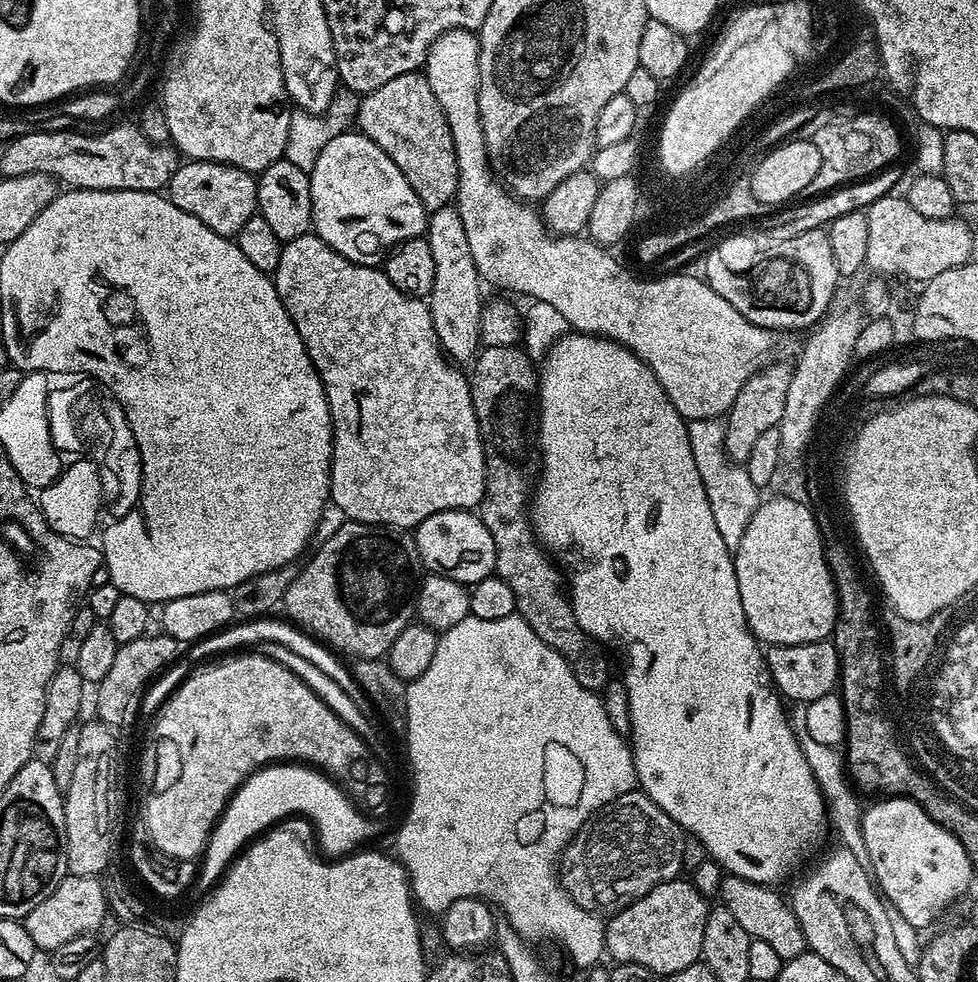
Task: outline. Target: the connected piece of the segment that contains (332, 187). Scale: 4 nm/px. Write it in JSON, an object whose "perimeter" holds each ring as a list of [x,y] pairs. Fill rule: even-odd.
{"perimeter":[[[359,130],[340,132],[330,138],[326,146],[322,146],[322,154],[318,154],[318,162],[314,162],[310,173],[309,186],[312,199],[311,227],[315,235],[355,264],[379,265],[388,249],[395,244],[425,235],[429,213],[425,212],[422,202],[418,202],[414,186],[406,182],[406,174],[402,174],[402,170],[390,162],[388,155]]]}

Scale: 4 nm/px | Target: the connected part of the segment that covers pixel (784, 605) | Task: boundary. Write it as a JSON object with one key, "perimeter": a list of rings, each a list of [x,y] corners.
{"perimeter":[[[788,496],[761,499],[746,532],[742,534],[742,540],[734,549],[732,561],[738,574],[738,594],[742,598],[748,629],[757,641],[768,646],[827,640],[836,628],[836,615],[840,609],[840,603],[836,601],[836,583],[832,581],[832,572],[824,557],[825,541],[816,524],[817,513],[803,502],[791,500]]]}

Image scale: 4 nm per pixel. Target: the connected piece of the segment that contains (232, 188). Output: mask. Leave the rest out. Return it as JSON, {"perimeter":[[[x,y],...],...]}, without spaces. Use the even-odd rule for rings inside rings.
{"perimeter":[[[188,160],[181,163],[170,178],[166,195],[174,202],[174,206],[178,206],[178,210],[194,214],[194,218],[198,218],[202,226],[210,226],[214,234],[234,238],[238,230],[246,226],[248,219],[257,215],[256,184],[257,177],[238,166],[205,160]]]}

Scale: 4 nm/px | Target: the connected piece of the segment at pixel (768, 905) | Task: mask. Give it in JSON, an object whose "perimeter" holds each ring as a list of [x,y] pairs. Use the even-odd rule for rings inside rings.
{"perimeter":[[[731,874],[725,875],[720,883],[719,901],[721,905],[730,910],[730,914],[737,919],[752,939],[767,942],[777,951],[784,961],[798,957],[807,949],[805,936],[802,934],[801,924],[792,911],[791,905],[776,892],[773,887],[752,883],[748,879],[738,878]]]}

